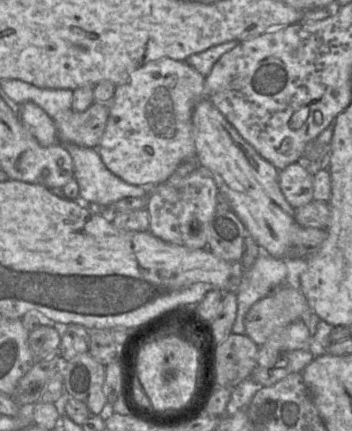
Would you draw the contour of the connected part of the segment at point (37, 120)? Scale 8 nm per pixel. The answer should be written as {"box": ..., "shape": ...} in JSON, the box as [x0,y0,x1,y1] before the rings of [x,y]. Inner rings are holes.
{"box":[20,103,59,147],"shape":[[[23,103],[20,119],[42,147],[59,143],[54,120],[37,104]]]}

